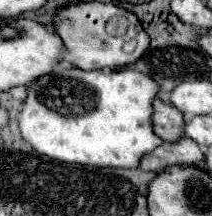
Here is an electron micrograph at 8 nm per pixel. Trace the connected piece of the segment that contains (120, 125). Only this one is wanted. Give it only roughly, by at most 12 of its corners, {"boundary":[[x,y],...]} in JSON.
{"boundary":[[61,69],[27,87],[21,137],[45,157],[137,167],[161,145],[157,83]]}

